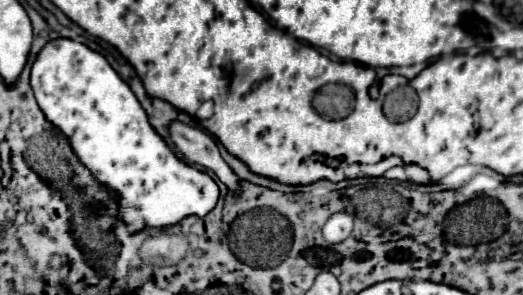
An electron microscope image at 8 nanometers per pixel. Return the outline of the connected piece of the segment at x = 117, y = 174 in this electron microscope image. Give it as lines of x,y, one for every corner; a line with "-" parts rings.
70,38
50,40
32,64
30,86
46,118
54,126
58,126
62,134
68,136
78,158
92,170
92,174
102,184
120,194
120,216
126,222
128,232
138,232
144,226
172,226
190,215
202,218
218,204
220,190
216,180
206,172
180,162
174,156
166,142
152,130
146,112
142,110
130,86
116,74
116,70
108,64
108,60
102,54

